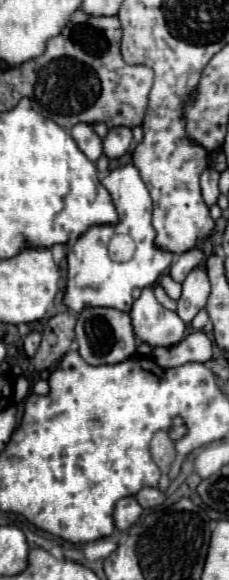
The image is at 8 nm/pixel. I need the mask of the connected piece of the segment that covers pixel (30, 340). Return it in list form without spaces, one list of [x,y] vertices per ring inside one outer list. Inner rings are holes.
[[[32,331],[32,333],[28,333],[24,337],[24,351],[26,351],[26,355],[32,357],[36,353],[38,345],[40,345],[40,333],[38,331]]]

